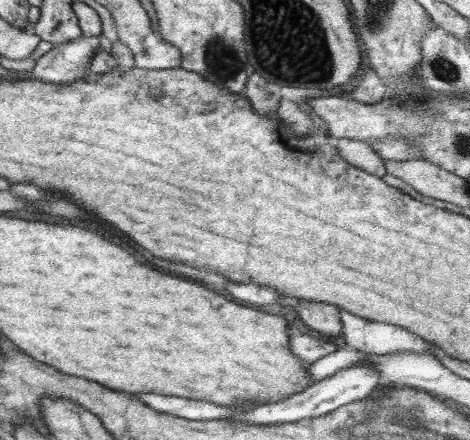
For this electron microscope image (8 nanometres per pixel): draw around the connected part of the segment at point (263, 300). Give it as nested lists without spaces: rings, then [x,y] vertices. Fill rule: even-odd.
[[[226,279],[223,284],[224,290],[222,292],[228,292],[232,296],[234,302],[238,304],[276,304],[279,302],[279,298],[283,296],[276,289],[259,285],[258,283],[239,283],[232,279]]]

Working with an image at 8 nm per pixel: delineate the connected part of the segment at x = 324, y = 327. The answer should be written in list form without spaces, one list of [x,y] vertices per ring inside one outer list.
[[[299,299],[299,305],[295,310],[309,329],[332,337],[341,336],[344,326],[341,320],[341,309],[338,306]]]

